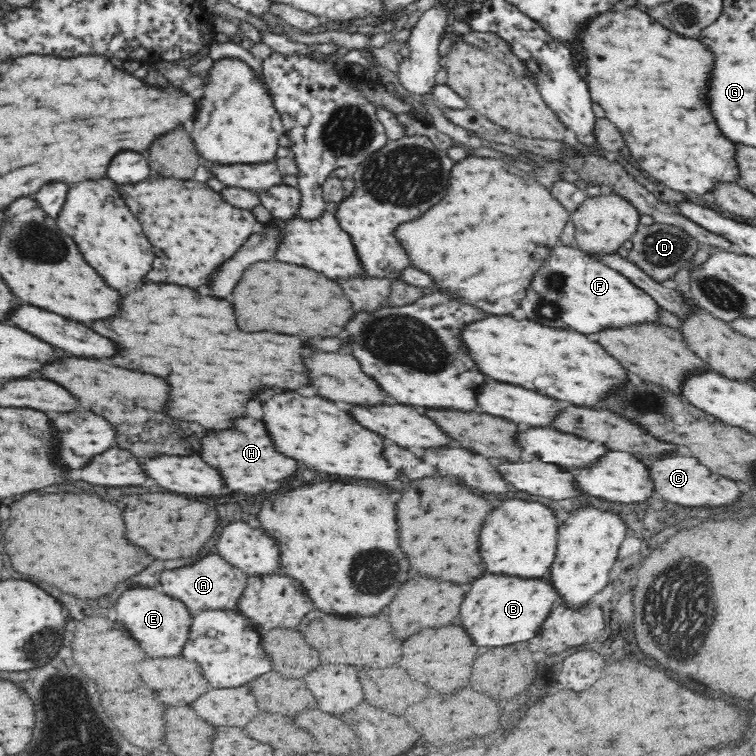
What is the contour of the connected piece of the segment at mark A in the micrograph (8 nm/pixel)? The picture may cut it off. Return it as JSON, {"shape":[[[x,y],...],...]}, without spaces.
{"shape":[[[204,556],[192,566],[182,566],[176,570],[164,570],[162,572],[162,590],[164,594],[180,600],[190,612],[200,610],[234,610],[242,590],[246,586],[246,574],[240,568],[232,568],[226,560],[220,556]]]}

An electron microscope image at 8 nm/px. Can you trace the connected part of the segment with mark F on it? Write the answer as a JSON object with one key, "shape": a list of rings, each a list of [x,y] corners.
{"shape":[[[563,244],[536,271],[521,302],[530,320],[536,320],[544,326],[566,328],[584,334],[596,334],[608,328],[626,328],[646,322],[656,324],[660,322],[662,312],[654,297],[632,284],[624,273],[582,252],[578,246],[566,248]]]}

